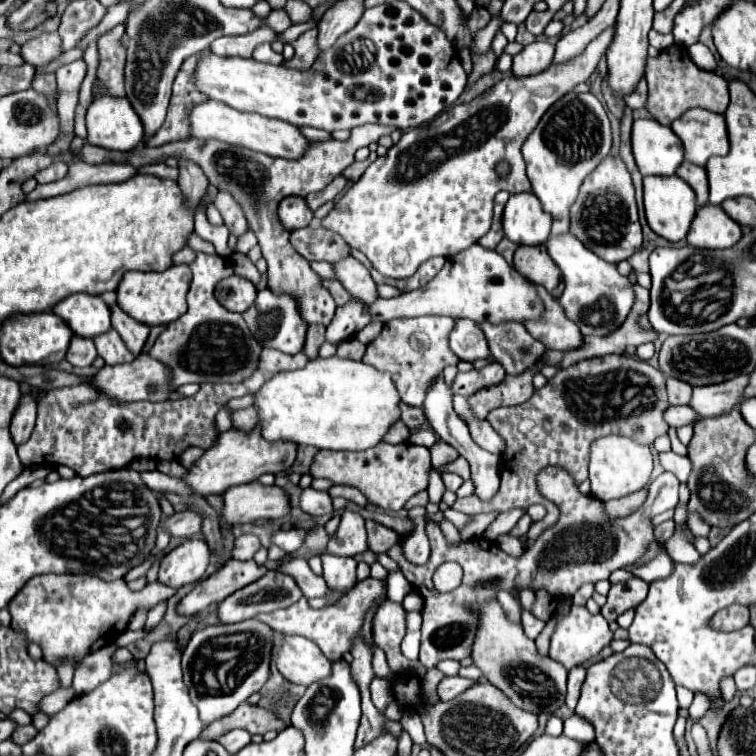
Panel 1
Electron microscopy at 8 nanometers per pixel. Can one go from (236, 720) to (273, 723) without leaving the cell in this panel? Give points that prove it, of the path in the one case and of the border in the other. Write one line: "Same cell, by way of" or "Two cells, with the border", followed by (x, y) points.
Same cell, by way of (248, 717)

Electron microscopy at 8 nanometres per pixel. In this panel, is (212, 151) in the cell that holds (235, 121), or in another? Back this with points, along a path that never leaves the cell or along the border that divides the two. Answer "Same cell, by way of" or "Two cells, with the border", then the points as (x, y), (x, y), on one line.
Two cells, with the border (190, 136), (191, 138), (198, 138), (200, 141), (213, 139), (225, 142), (225, 144), (231, 146), (249, 149)

